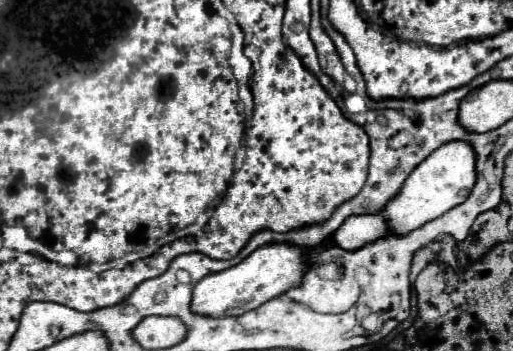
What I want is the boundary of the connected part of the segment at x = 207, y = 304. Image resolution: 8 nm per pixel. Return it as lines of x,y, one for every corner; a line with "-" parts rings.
267,243
247,255
239,265
203,277
193,289
193,311
205,313
209,317
241,315
245,311
257,309
273,297
287,293
293,287
299,287
307,269
309,263
303,247
291,243

